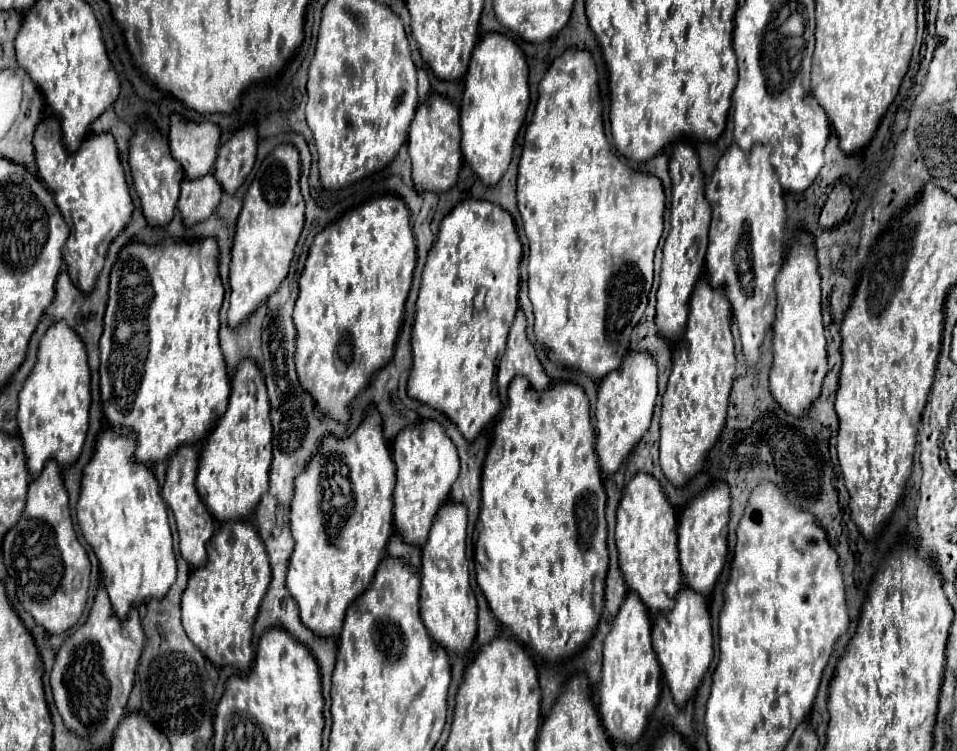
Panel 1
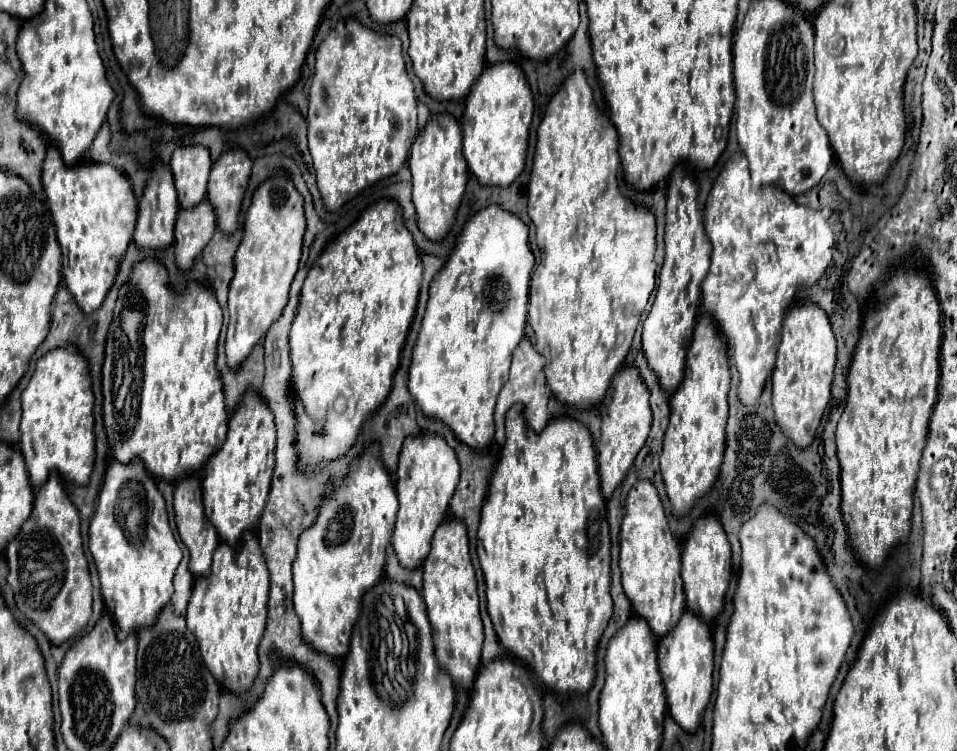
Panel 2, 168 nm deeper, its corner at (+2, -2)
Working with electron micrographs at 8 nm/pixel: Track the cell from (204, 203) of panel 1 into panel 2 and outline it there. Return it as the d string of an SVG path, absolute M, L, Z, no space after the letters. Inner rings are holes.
M202 201L198 207L194 207L194 211L180 211L178 219L176 219L176 265L180 271L188 271L192 269L194 261L202 255L202 249L208 245L208 241L212 239L216 229L216 215L210 207L208 201Z

